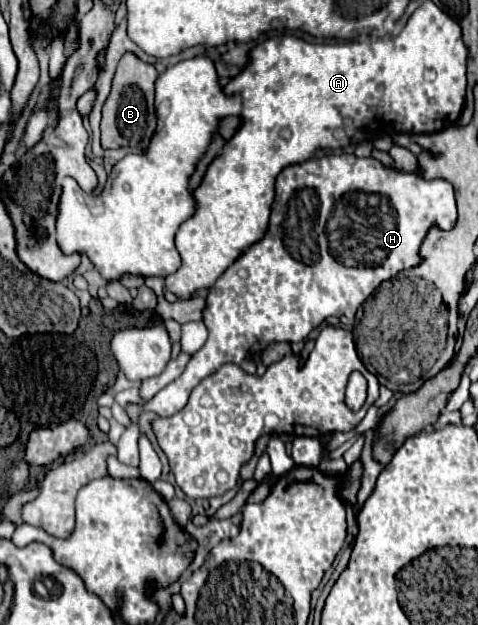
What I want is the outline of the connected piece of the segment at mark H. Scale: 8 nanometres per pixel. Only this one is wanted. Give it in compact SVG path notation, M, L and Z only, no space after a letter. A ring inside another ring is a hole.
M345 152L309 158L283 168L275 184L275 204L271 210L267 236L243 252L241 258L235 260L223 276L219 276L207 294L203 322L209 330L209 338L205 346L193 354L185 372L167 384L153 400L139 406L127 406L127 414L133 424L117 442L119 462L139 466L139 448L135 440L139 428L135 422L143 410L151 410L159 416L173 416L185 408L191 390L219 366L227 362L239 364L247 356L263 352L271 342L301 342L329 316L353 318L359 306L381 282L421 262L419 246L433 224L437 224L441 230L451 230L455 222L455 190L453 184L443 178L425 180L421 174L407 174L387 168L371 156L357 158L355 154Z

